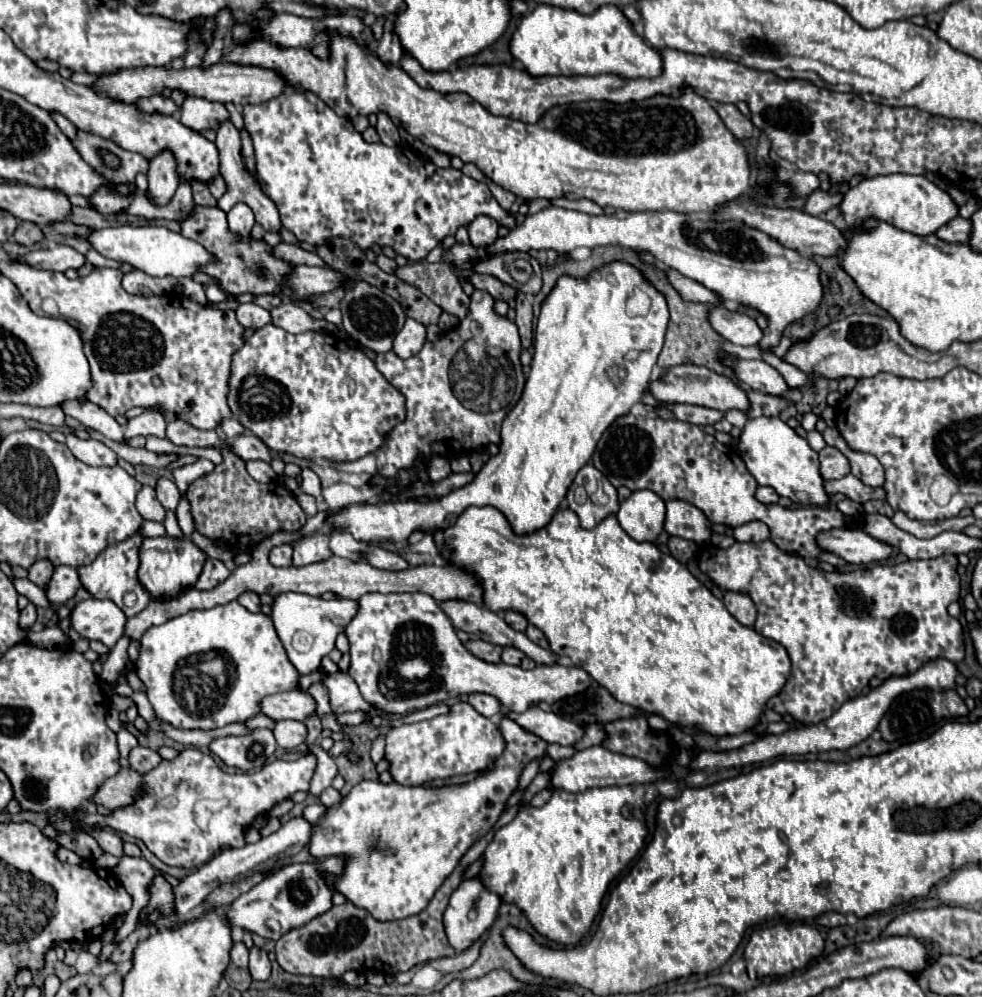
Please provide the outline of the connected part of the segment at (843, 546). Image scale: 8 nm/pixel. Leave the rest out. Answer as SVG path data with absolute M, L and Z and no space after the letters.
M859 527L821 531L817 533L815 541L817 541L817 547L845 559L847 563L881 561L893 553L893 549L887 543L875 541Z

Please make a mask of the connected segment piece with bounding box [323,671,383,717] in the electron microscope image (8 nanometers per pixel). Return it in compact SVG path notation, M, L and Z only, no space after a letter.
M337 671L337 673L328 674L323 681L325 681L325 685L329 687L331 709L333 709L335 715L355 713L355 711L367 711L369 717L383 715L381 709L371 707L371 705L363 699L357 683L349 677L349 673Z

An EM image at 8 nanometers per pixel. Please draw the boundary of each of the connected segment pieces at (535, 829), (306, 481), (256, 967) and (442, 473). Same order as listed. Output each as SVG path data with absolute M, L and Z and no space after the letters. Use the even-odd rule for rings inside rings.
M655 783L629 785L629 787L603 787L583 793L553 791L551 799L543 807L525 807L517 817L501 827L489 847L485 849L485 865L481 879L487 889L501 895L503 901L515 903L529 919L529 923L547 939L573 945L583 939L601 909L603 895L609 883L639 855L645 845L643 807L657 797ZM631 805L631 819L623 817L623 807Z
M303 469L301 477L303 477L301 489L303 489L305 493L313 495L315 499L321 499L321 481L319 481L317 473L315 473L315 471L311 471L311 469Z
M259 947L251 949L249 971L251 971L251 977L255 981L269 979L269 975L271 975L271 963L269 963L269 957L267 957L267 953L263 949L259 949Z
M441 457L429 459L427 469L429 469L429 479L431 479L431 481L441 481L441 479L445 479L445 477L451 473L449 461L447 461L447 459L441 459Z

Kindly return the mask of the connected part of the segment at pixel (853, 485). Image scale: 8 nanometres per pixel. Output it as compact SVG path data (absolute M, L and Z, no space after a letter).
M847 475L837 481L827 481L825 489L829 495L833 493L843 493L847 499L855 503L865 503L869 499L885 499L885 491L881 487L867 487L863 485L855 475Z

